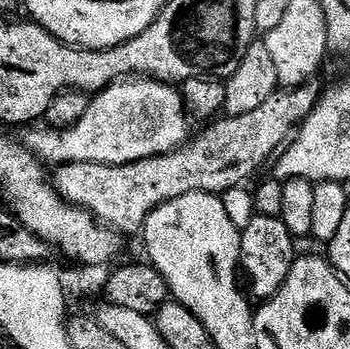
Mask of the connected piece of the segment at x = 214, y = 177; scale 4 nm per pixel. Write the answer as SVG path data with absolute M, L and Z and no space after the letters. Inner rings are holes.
M308 84L293 89L281 88L247 116L218 117L212 124L206 125L209 127L198 138L196 135L169 154L131 164L67 162L56 167L57 175L54 173L51 181L58 194L64 196L72 206L86 210L98 222L122 236L140 235L144 231L147 216L151 216L151 212L165 202L191 192L221 196L229 189L248 183L248 178L286 145L290 135L315 108L319 90L314 86Z

